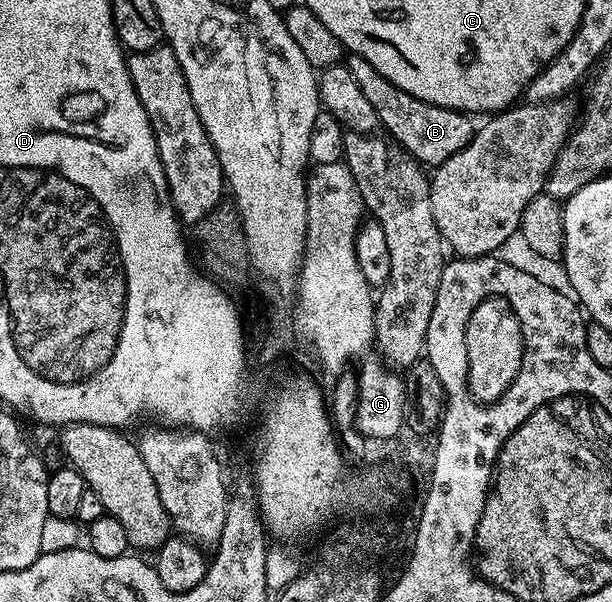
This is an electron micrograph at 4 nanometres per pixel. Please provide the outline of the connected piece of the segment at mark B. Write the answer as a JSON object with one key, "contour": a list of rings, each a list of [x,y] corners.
{"contour":[[[349,54],[346,59],[346,66],[350,77],[354,77],[354,85],[362,89],[362,94],[366,96],[366,101],[374,109],[378,117],[380,127],[399,146],[403,147],[417,163],[421,165],[435,165],[454,157],[476,136],[477,124],[472,123],[473,116],[463,111],[446,109],[438,105],[430,105],[426,101],[418,101],[418,97],[410,97],[406,89],[398,89],[398,85],[390,85],[370,61],[361,55]]]}

